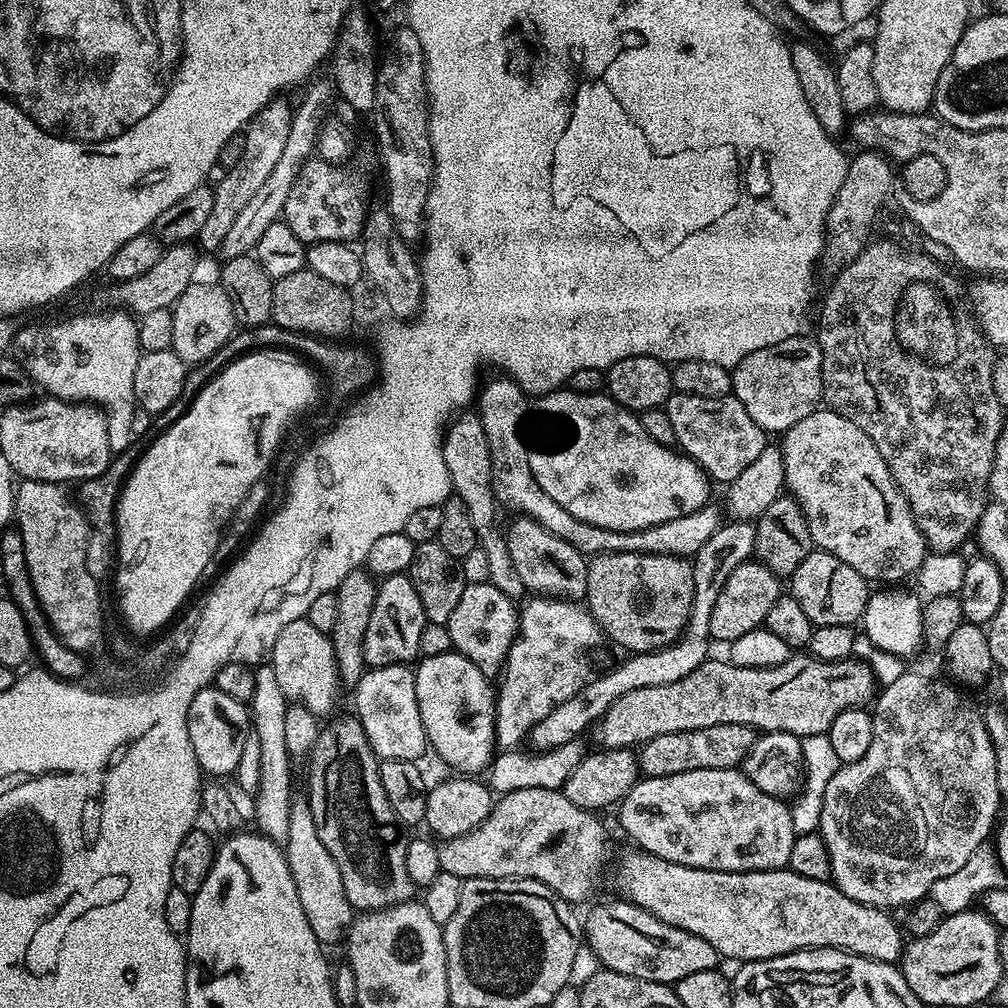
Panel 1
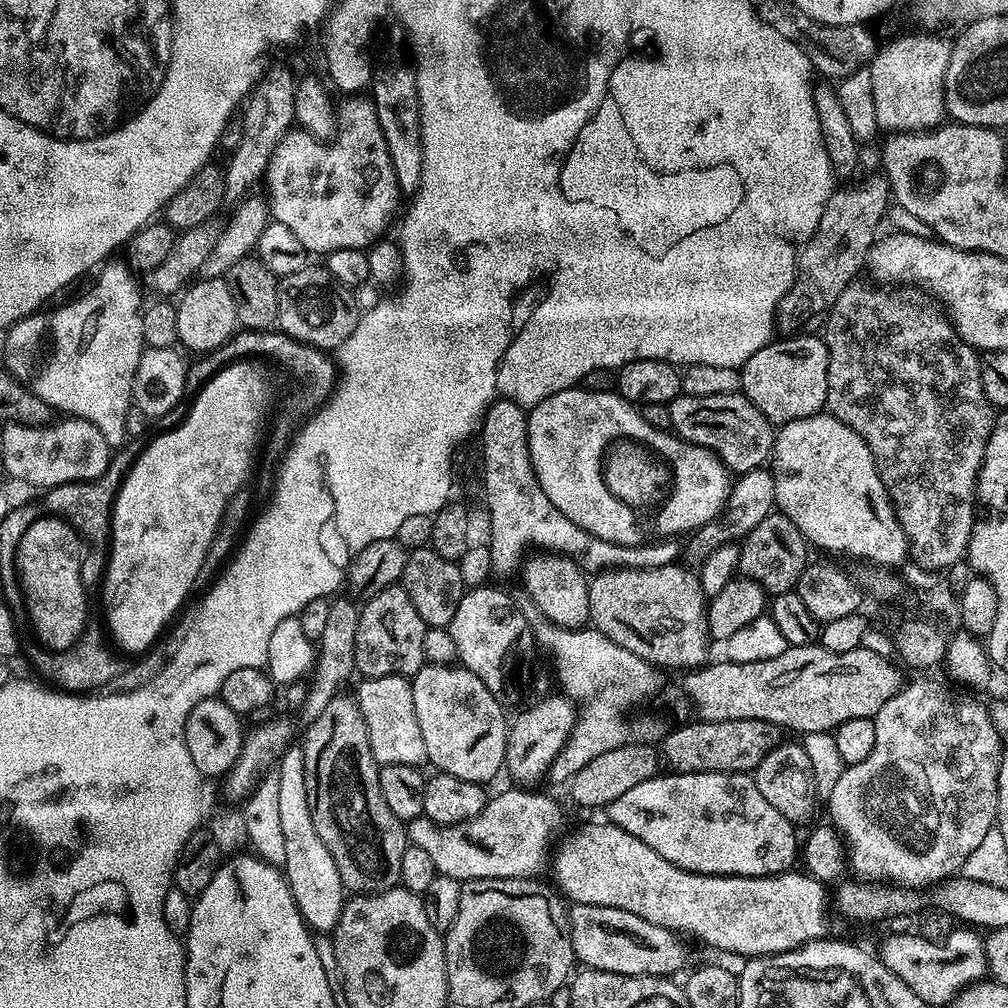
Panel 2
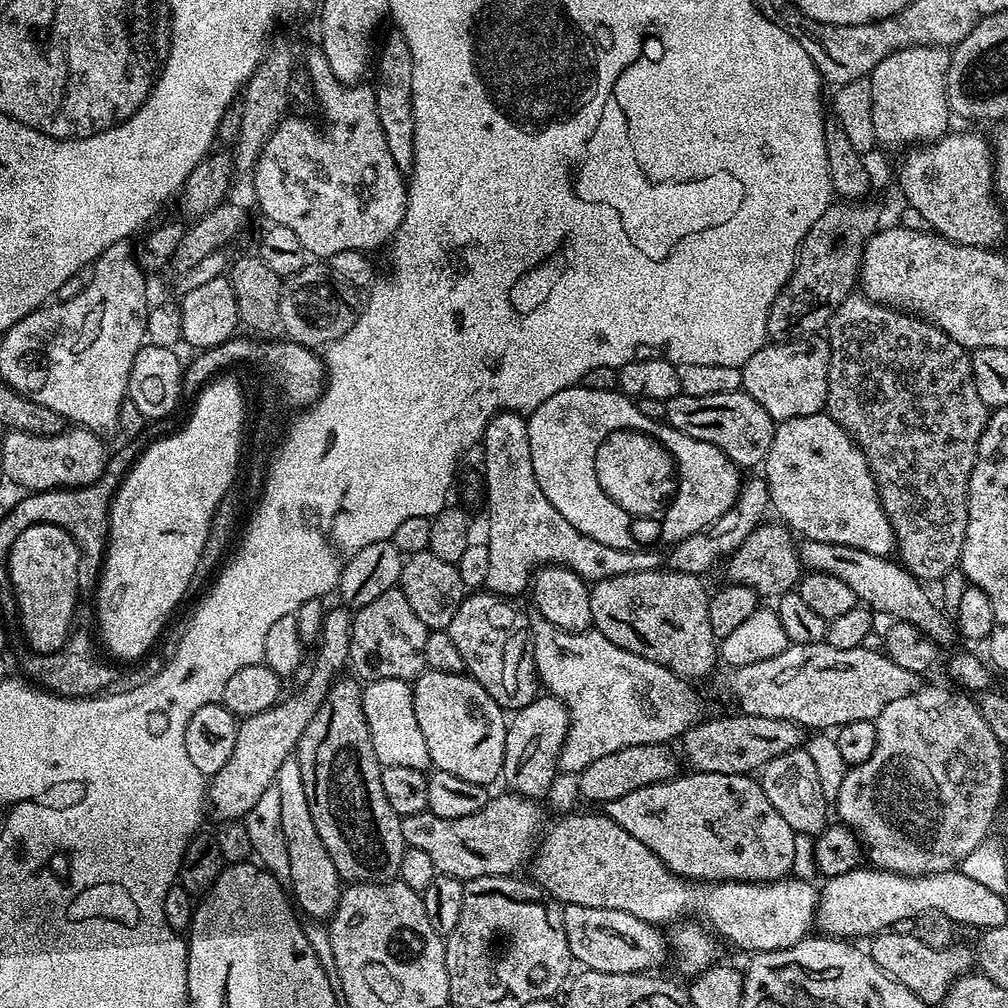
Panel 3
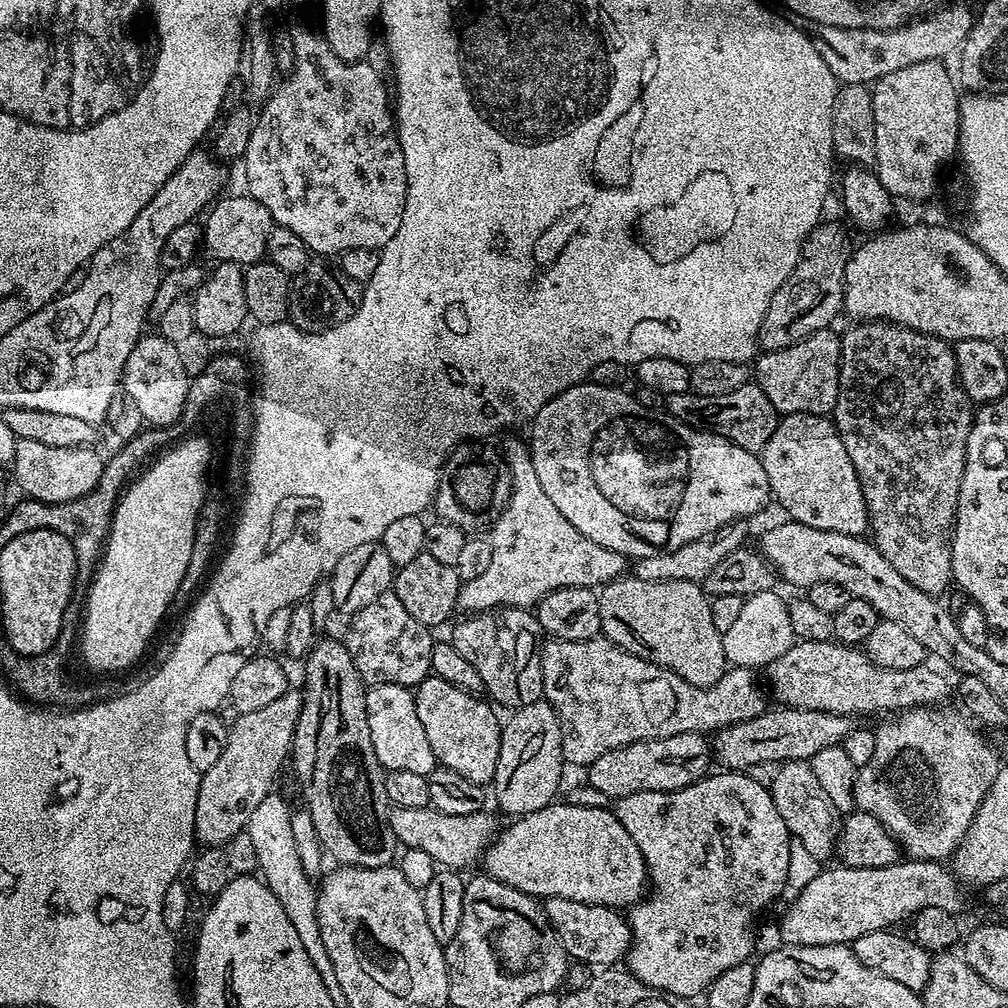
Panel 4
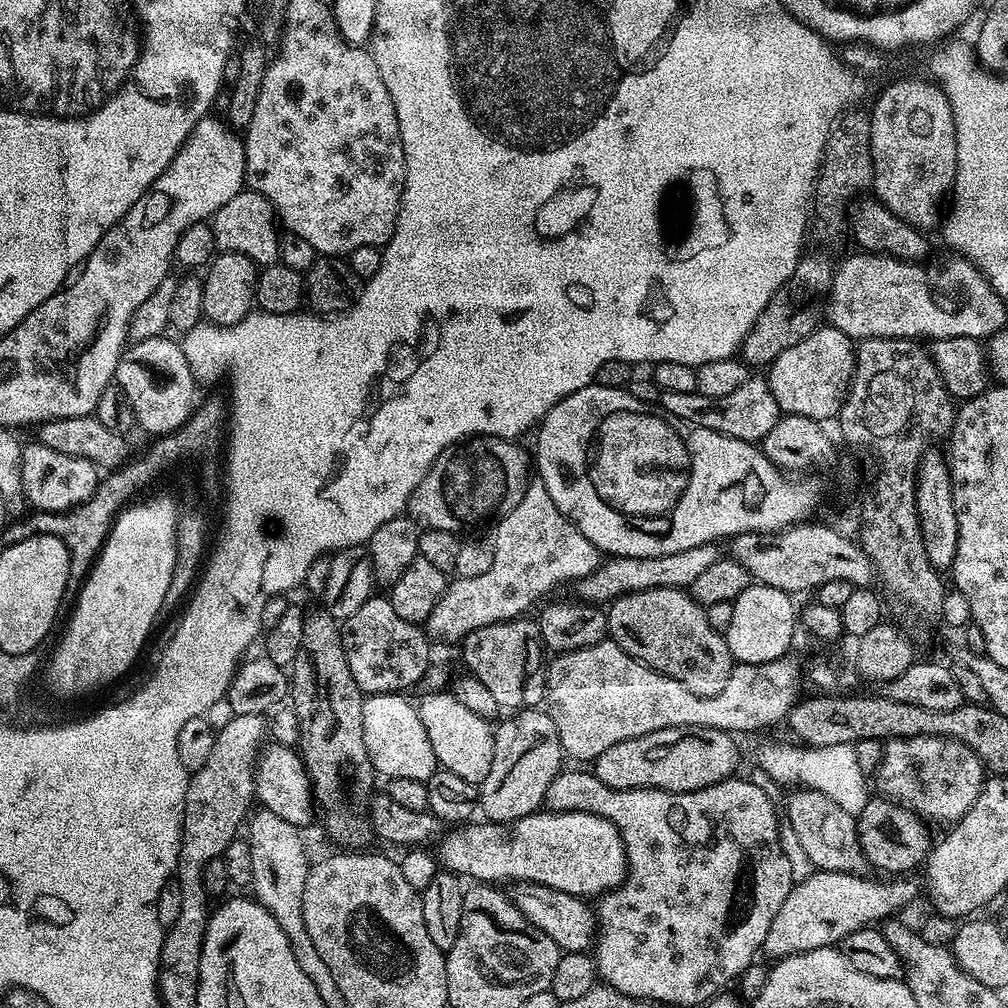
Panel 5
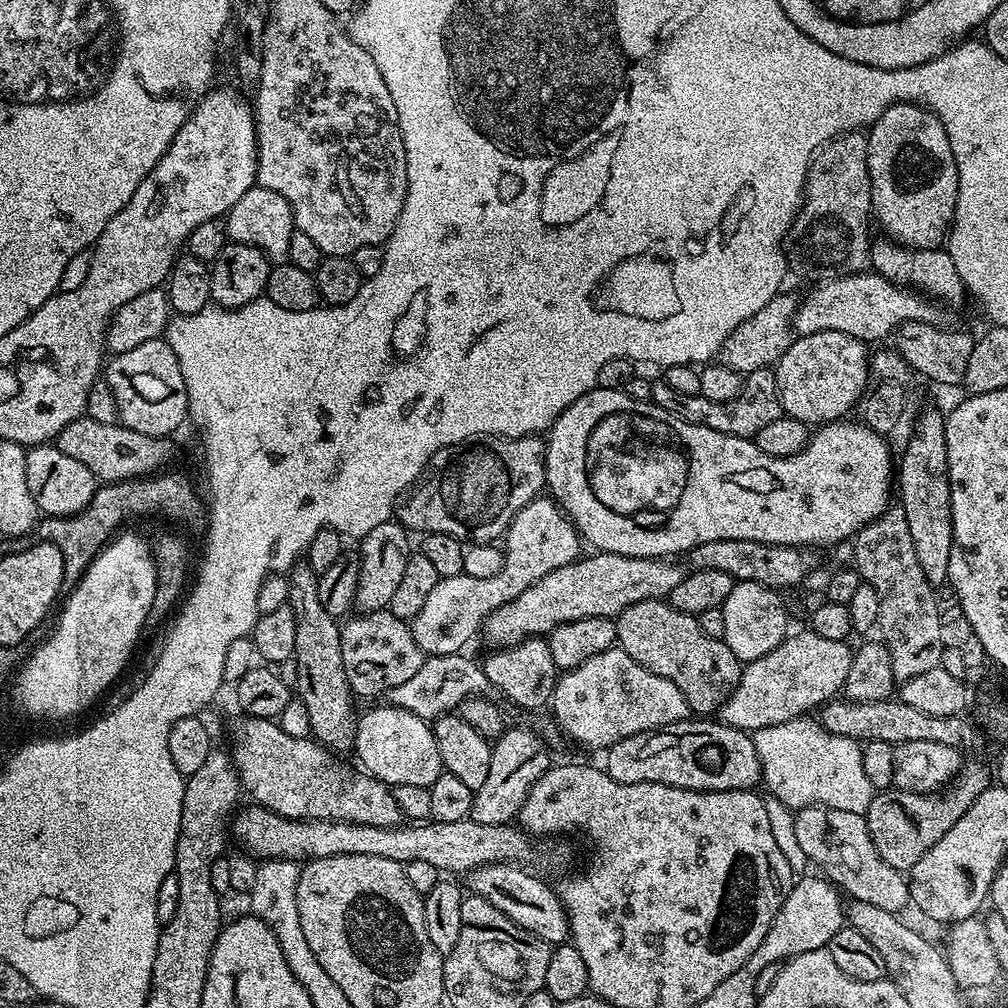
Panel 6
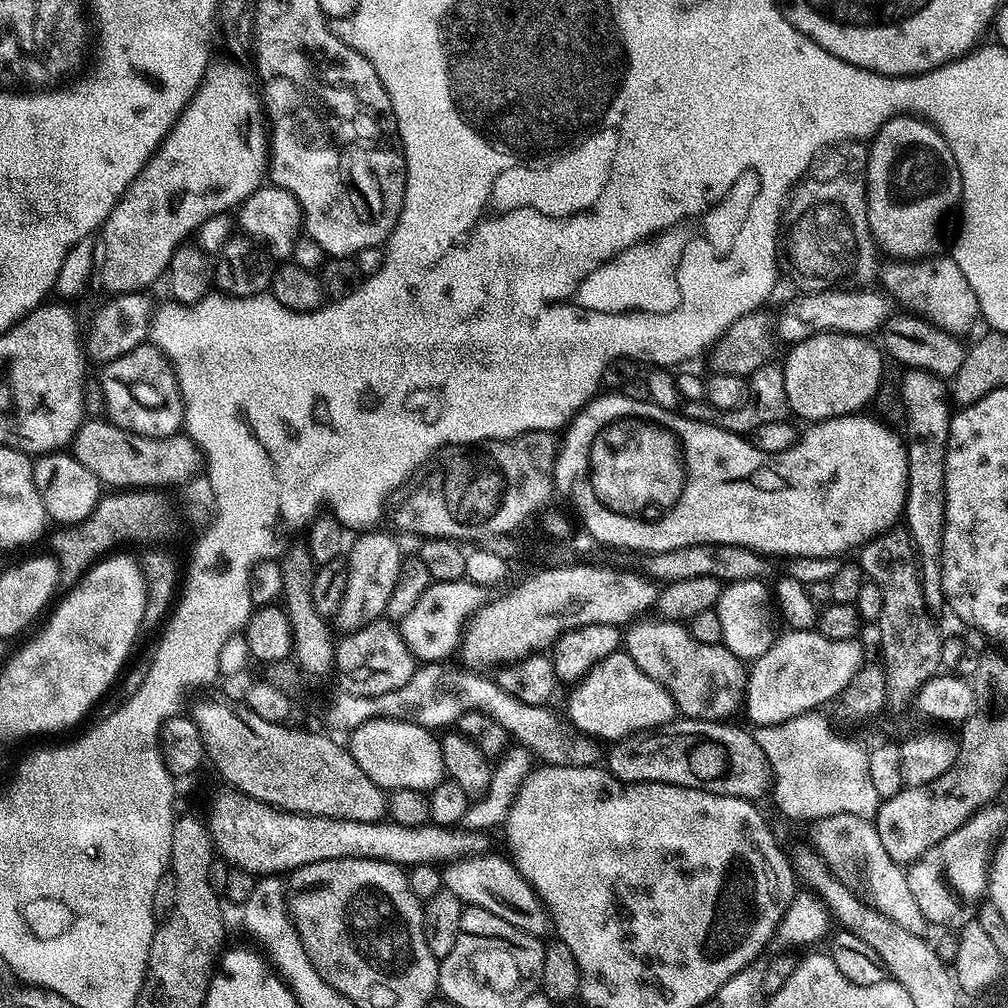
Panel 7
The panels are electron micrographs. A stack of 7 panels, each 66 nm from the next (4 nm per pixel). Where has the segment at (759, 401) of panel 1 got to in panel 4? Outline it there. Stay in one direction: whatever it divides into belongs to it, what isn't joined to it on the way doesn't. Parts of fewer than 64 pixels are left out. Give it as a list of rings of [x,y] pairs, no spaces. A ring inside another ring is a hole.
[[[832,330],[815,332],[781,352],[764,352],[755,361],[755,383],[770,398],[777,413],[809,412],[815,416],[831,413],[838,398],[840,377],[840,336],[834,333]]]

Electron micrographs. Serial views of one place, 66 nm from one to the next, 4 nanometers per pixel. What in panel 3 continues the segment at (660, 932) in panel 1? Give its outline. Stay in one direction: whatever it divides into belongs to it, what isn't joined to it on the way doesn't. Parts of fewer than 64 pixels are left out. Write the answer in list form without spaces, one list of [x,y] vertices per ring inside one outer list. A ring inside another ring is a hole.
[[[563,905],[564,929],[566,930],[566,942],[570,946],[570,954],[577,965],[583,966],[590,972],[609,972],[610,974],[622,974],[623,972],[647,973],[660,960],[664,948],[666,952],[666,940],[660,937],[661,932],[657,925],[648,924],[644,920],[634,918],[634,914],[626,914],[622,910],[606,910],[598,906],[574,906]]]

